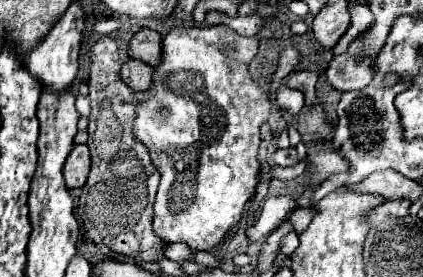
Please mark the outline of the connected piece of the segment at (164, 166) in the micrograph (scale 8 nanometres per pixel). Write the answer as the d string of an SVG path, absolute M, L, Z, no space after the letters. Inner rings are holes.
M181 25L181 27L173 27L165 37L163 37L163 51L161 51L161 63L157 63L157 67L153 67L153 83L147 91L137 91L133 93L133 105L135 105L135 123L133 123L133 135L137 137L137 141L145 143L149 157L155 165L155 169L161 175L161 183L157 189L157 199L153 205L155 217L153 217L153 231L165 239L165 241L179 241L189 245L191 249L197 251L209 251L215 245L219 245L225 237L225 233L229 229L233 229L241 219L243 219L243 211L245 205L253 199L255 195L255 187L259 183L259 173L261 173L261 165L257 159L257 151L259 151L259 127L267 121L269 117L269 97L265 95L265 91L259 87L257 81L253 81L251 73L249 73L249 53L257 53L259 47L259 37L243 37L239 33L235 33L231 27L227 25L213 25L213 27L197 27L197 25ZM221 45L235 45L233 49L233 59L225 57L225 53L221 53Z

